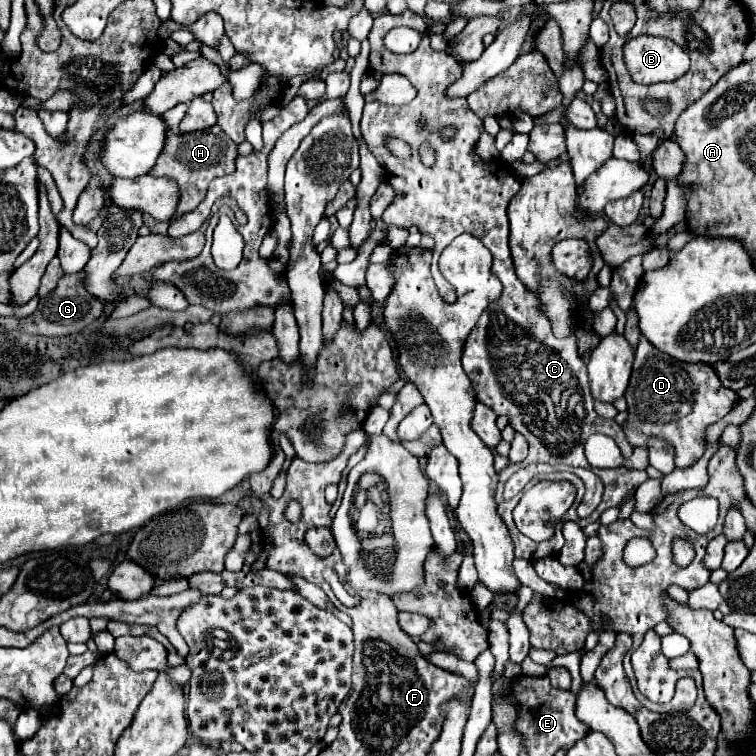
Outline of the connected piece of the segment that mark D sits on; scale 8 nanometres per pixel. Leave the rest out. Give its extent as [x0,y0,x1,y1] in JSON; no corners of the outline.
[622,337,740,467]

